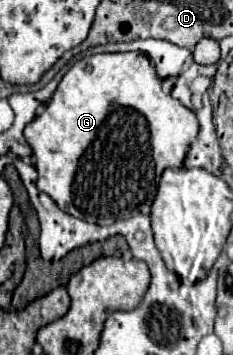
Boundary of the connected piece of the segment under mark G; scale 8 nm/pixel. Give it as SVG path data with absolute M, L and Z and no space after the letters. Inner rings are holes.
M141 52L95 54L75 62L59 82L45 112L25 126L25 138L39 172L37 188L49 194L63 212L99 226L129 218L131 212L149 214L163 170L183 164L199 132L197 116L173 100L161 82L153 62Z

